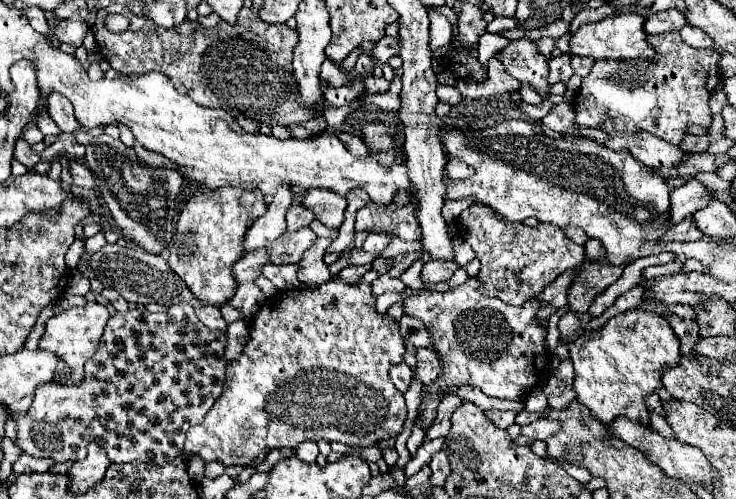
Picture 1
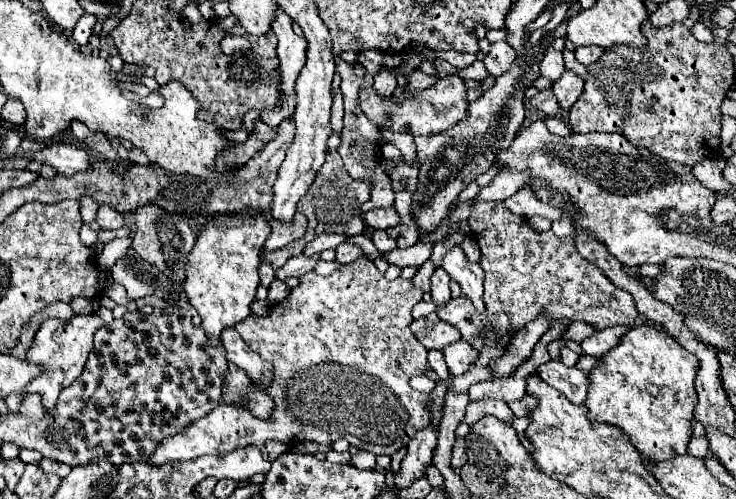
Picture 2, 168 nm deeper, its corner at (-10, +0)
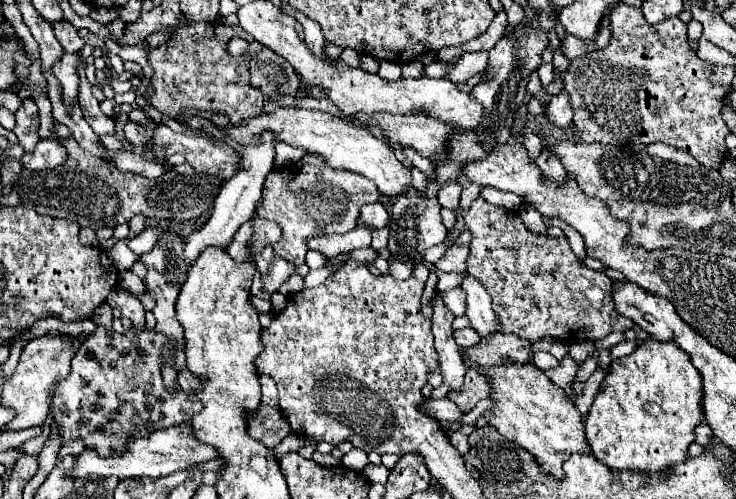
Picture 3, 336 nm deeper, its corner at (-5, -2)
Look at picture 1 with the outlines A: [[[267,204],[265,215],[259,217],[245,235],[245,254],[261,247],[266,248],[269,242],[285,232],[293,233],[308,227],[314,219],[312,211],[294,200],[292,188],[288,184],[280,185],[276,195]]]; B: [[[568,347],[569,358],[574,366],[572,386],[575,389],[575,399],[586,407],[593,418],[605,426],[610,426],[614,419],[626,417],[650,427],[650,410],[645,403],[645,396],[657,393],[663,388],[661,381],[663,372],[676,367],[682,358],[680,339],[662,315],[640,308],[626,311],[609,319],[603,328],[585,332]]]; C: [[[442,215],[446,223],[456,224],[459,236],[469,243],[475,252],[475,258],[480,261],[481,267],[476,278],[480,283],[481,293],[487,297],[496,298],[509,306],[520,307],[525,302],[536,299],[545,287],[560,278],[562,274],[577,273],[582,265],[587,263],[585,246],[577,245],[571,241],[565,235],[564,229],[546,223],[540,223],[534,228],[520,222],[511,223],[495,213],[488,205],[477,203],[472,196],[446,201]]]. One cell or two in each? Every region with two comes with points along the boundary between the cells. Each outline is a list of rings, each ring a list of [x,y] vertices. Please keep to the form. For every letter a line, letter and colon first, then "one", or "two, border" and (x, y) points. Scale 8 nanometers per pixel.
A: two, border (294, 200), (285, 213), (286, 231)
B: one
C: two, border (476, 202), (467, 206), (458, 215), (455, 222)

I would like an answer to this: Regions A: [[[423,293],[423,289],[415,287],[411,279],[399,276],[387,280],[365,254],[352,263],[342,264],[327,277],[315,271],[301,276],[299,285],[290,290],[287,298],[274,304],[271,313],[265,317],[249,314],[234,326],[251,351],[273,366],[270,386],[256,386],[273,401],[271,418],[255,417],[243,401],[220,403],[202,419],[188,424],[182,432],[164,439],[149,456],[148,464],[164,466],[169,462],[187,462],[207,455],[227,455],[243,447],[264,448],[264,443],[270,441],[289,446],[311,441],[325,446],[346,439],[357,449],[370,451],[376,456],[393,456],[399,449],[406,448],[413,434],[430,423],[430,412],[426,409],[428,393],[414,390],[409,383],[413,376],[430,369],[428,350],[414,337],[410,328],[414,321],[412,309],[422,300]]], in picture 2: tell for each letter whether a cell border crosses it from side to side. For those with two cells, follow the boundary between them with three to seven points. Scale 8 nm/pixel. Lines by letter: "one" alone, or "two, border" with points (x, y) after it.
A: one

